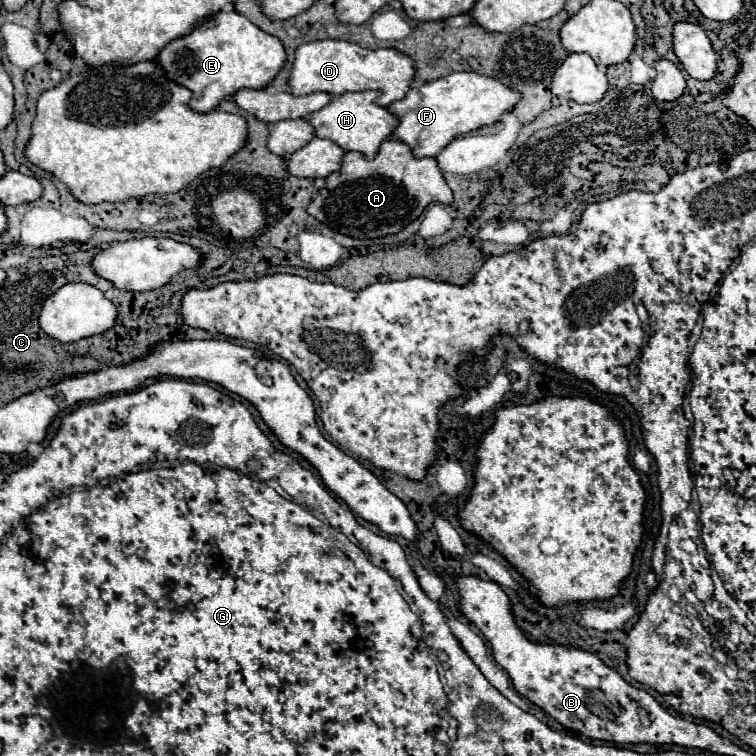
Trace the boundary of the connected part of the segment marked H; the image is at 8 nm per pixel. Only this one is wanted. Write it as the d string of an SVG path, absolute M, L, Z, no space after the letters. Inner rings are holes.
M346 92L340 96L334 96L328 106L308 116L310 124L316 128L318 138L328 138L334 144L340 144L344 150L356 150L362 152L366 158L374 158L380 150L380 144L388 140L398 126L398 118L390 114L386 108L376 104L376 98L380 92Z

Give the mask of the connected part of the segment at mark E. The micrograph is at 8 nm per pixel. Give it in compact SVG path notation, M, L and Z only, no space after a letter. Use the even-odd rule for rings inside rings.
M218 12L192 34L170 42L158 54L168 78L192 90L194 102L190 102L190 108L196 112L214 110L222 98L234 96L240 88L266 88L282 70L286 58L280 38L266 34L238 12Z

